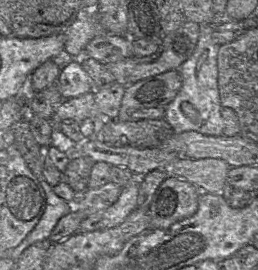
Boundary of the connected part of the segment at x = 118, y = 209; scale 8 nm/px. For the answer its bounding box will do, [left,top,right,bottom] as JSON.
[80,178,140,232]

